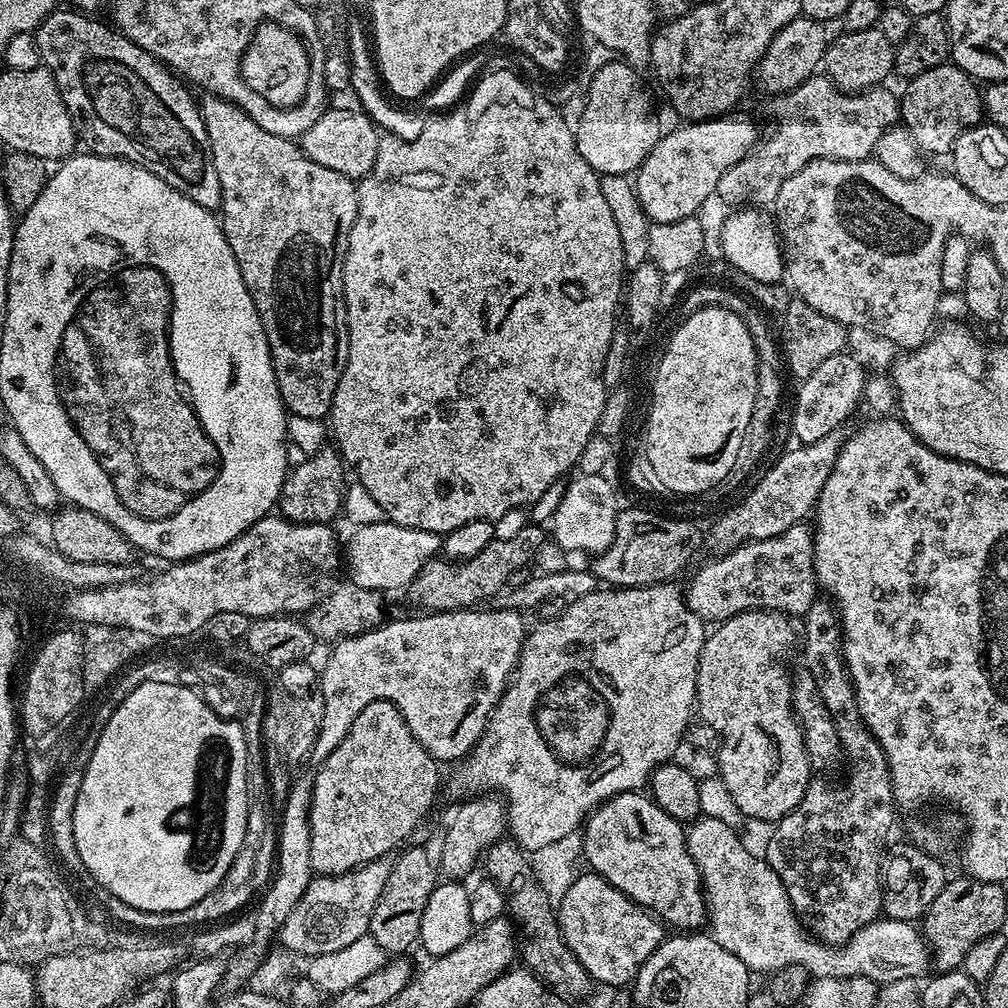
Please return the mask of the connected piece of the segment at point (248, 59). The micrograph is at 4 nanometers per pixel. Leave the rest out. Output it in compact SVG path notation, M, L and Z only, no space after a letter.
M265 22L256 28L248 48L241 56L240 75L248 88L260 94L271 105L292 108L302 100L309 82L309 58L304 42L295 32L275 22Z

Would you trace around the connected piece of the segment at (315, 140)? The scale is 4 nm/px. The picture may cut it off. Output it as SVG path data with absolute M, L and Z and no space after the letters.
M332 106L325 110L322 118L318 118L318 122L314 122L314 126L310 126L310 130L299 136L298 143L310 159L318 162L318 166L338 170L338 174L358 182L374 166L380 137L377 125L365 111Z

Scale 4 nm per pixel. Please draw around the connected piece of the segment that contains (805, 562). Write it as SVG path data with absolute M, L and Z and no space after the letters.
M801 522L790 526L782 534L765 540L750 540L740 544L729 552L716 554L713 560L708 560L692 576L688 588L686 584L686 599L688 609L705 622L723 622L732 616L743 612L763 610L765 612L782 612L789 618L803 618L806 610L818 599L818 585L814 574L814 542L813 529L807 528L807 523Z

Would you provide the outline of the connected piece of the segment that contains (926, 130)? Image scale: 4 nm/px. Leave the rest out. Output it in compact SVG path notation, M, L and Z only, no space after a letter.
M945 62L942 66L934 66L934 70L926 70L922 74L911 77L904 88L904 96L899 97L900 120L903 127L914 134L914 142L925 154L932 152L951 153L958 134L967 128L981 123L986 109L982 92L977 81L968 76L957 64Z

